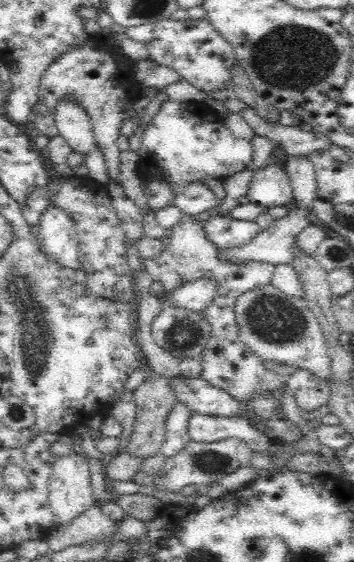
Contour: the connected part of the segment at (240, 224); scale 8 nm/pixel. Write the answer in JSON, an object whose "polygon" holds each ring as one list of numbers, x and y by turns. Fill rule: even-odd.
{"polygon":[[212,216,204,222,204,231,221,250,248,245,262,231,256,220,237,220,226,216]]}

